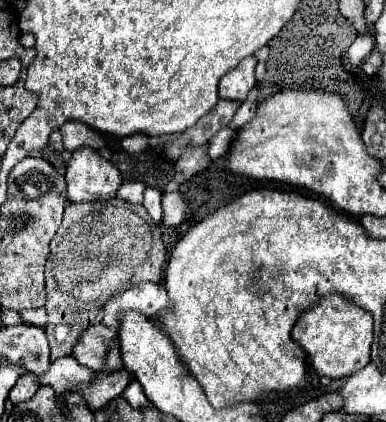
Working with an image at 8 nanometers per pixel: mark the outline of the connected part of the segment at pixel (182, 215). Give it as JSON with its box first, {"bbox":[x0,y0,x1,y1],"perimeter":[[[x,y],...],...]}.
{"bbox":[161,191,191,227],"perimeter":[[[179,191],[165,193],[161,203],[163,203],[163,225],[165,227],[177,227],[189,217],[189,211],[191,211],[189,203]]]}

